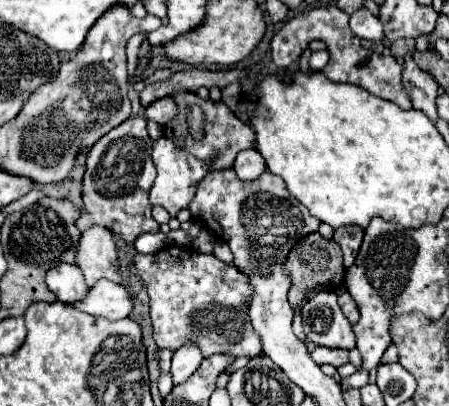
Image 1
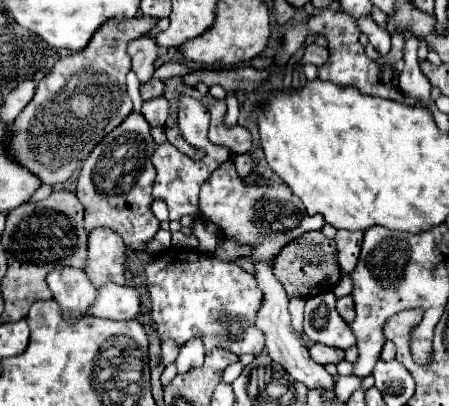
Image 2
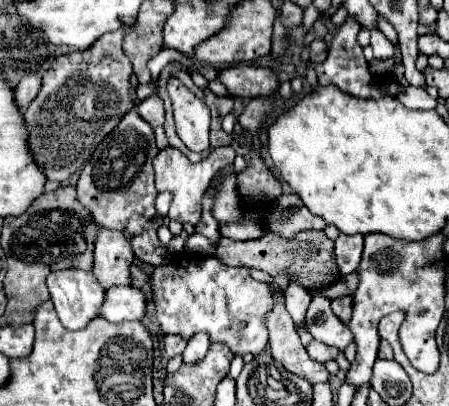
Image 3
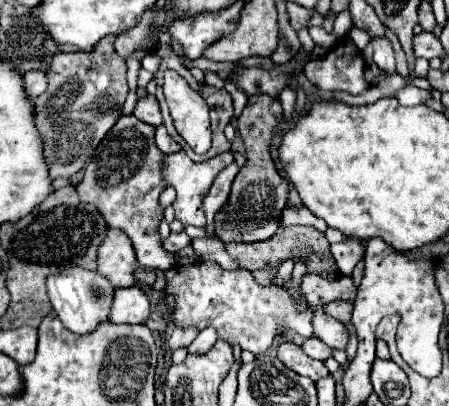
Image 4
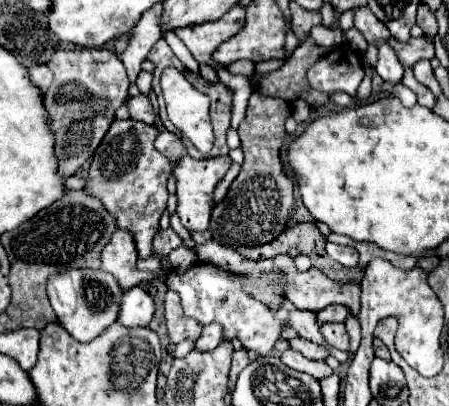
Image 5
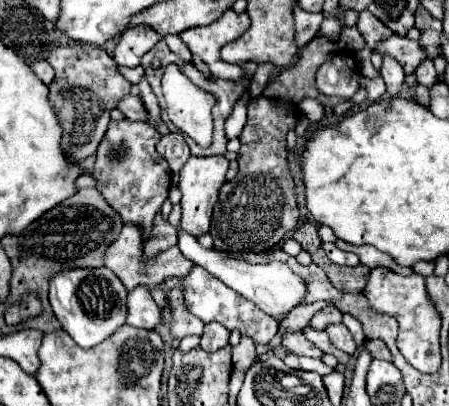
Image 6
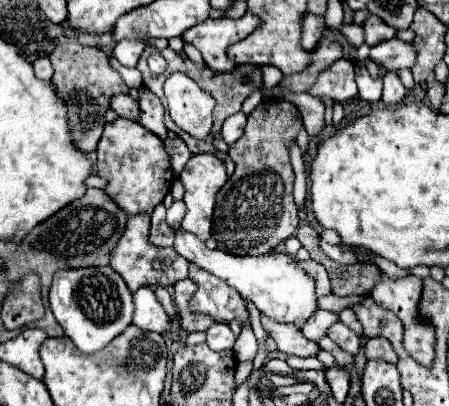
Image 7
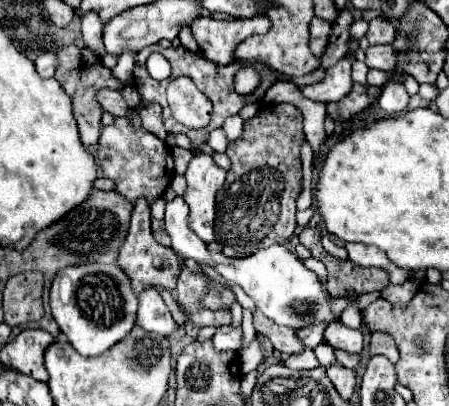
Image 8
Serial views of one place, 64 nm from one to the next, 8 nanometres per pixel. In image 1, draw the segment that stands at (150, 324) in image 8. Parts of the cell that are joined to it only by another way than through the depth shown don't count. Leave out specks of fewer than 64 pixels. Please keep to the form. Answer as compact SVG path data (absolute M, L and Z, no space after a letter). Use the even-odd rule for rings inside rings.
M98 280L94 286L90 286L84 300L72 306L92 316L102 316L106 320L120 320L130 314L132 298L124 290L124 286L114 284L110 280Z

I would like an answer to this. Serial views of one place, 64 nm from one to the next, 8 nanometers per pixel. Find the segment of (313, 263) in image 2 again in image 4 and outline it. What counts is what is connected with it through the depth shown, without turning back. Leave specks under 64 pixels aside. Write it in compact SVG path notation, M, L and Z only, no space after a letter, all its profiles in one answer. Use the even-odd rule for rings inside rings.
M296 226L296 228L278 228L278 232L262 242L228 242L224 244L226 252L238 260L240 268L246 270L262 270L262 268L278 268L284 260L294 260L294 262L304 262L308 272L324 276L328 280L338 276L336 270L336 262L330 254L330 244L326 240L326 236L322 232L318 232L316 228L306 228L306 226Z

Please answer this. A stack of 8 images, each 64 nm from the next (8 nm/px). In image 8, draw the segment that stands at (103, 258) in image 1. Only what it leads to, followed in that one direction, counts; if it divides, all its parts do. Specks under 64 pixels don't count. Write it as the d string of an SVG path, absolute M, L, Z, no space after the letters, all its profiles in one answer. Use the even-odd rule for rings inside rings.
M140 200L140 204L136 204L136 208L132 212L132 222L130 222L126 240L118 252L116 264L130 278L134 294L140 294L144 288L158 288L158 290L160 288L166 288L166 290L176 288L176 280L182 272L178 254L172 248L166 248L166 246L160 246L154 242L152 230L150 230L150 208L148 208L148 204L144 204L144 200Z

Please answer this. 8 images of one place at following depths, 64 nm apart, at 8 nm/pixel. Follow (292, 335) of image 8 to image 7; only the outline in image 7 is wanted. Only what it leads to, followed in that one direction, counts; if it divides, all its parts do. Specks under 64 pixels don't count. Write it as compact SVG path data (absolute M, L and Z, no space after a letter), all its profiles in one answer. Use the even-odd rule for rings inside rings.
M262 316L262 326L276 340L278 350L288 356L306 358L306 356L318 356L318 352L320 352L318 344L312 344L312 340L308 340L294 324L278 324L278 322Z

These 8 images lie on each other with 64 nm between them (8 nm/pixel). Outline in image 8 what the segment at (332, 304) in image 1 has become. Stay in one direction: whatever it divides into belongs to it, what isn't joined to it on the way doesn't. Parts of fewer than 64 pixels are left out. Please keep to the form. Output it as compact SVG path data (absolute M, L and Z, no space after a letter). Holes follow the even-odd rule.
M340 322L328 324L328 328L324 332L324 340L326 340L326 344L330 344L334 348L340 348L340 350L346 350L350 354L360 354L362 346L364 346L362 332L354 330L354 328L348 328Z

